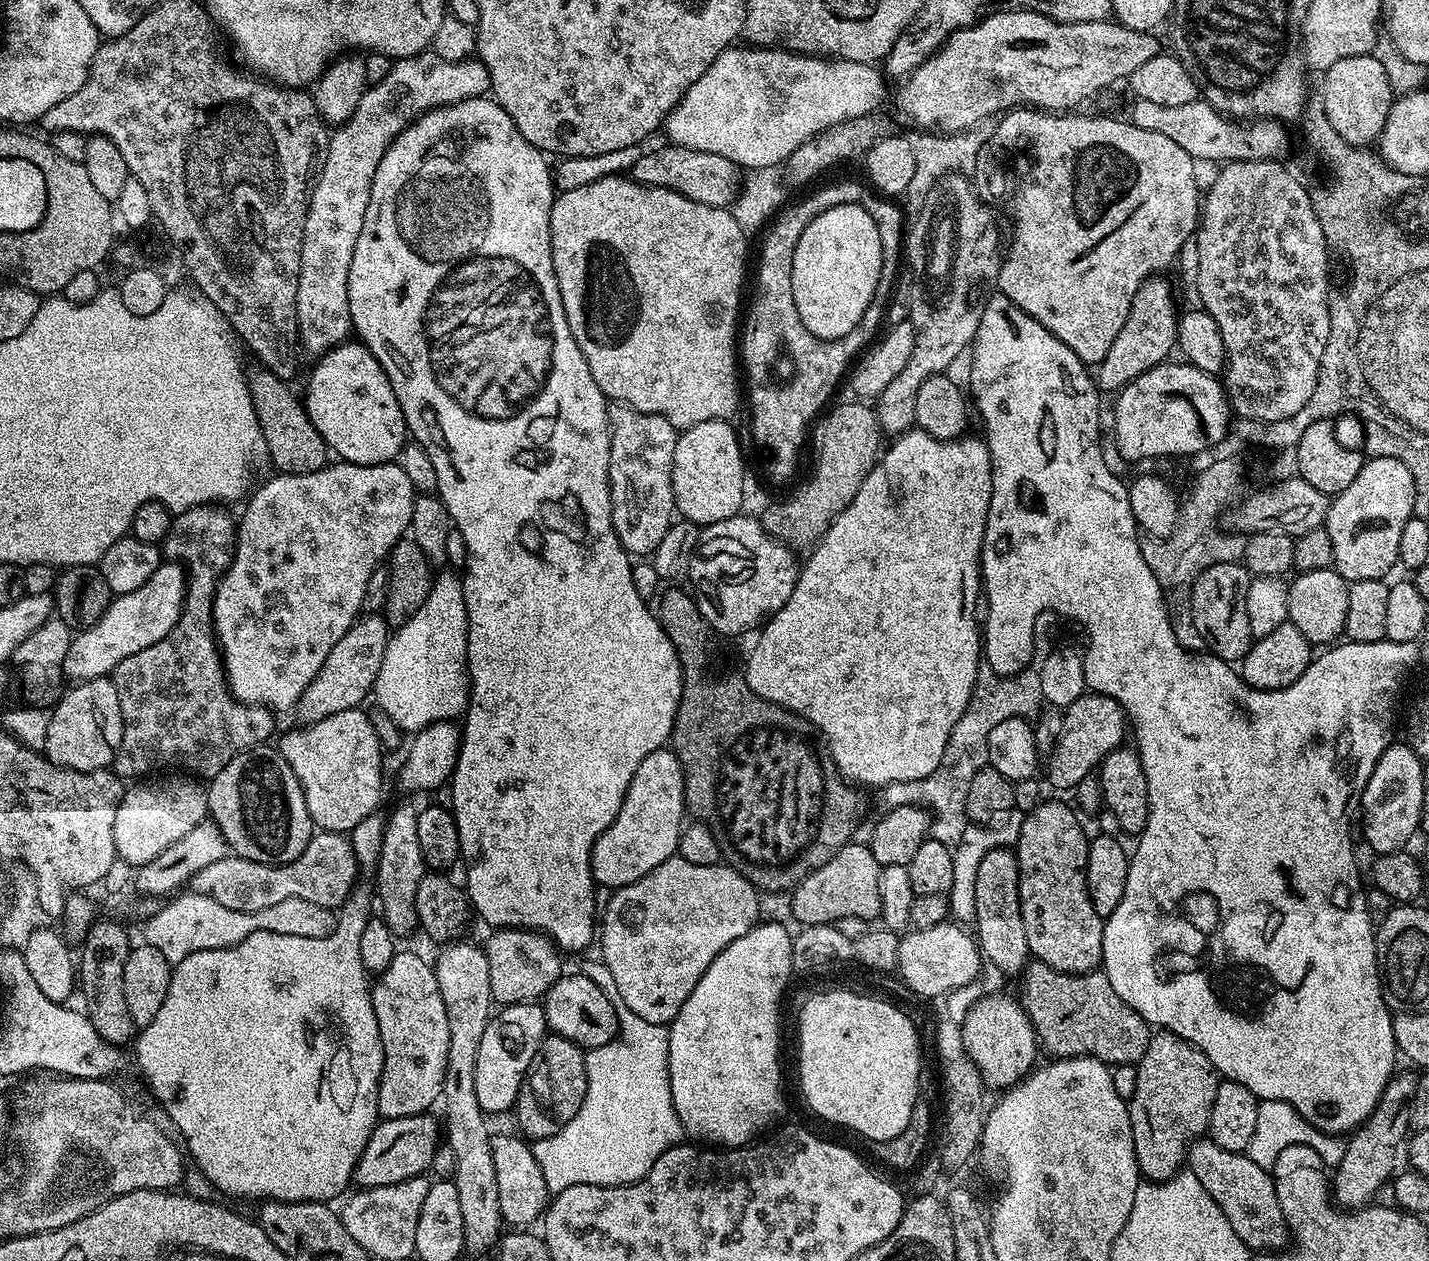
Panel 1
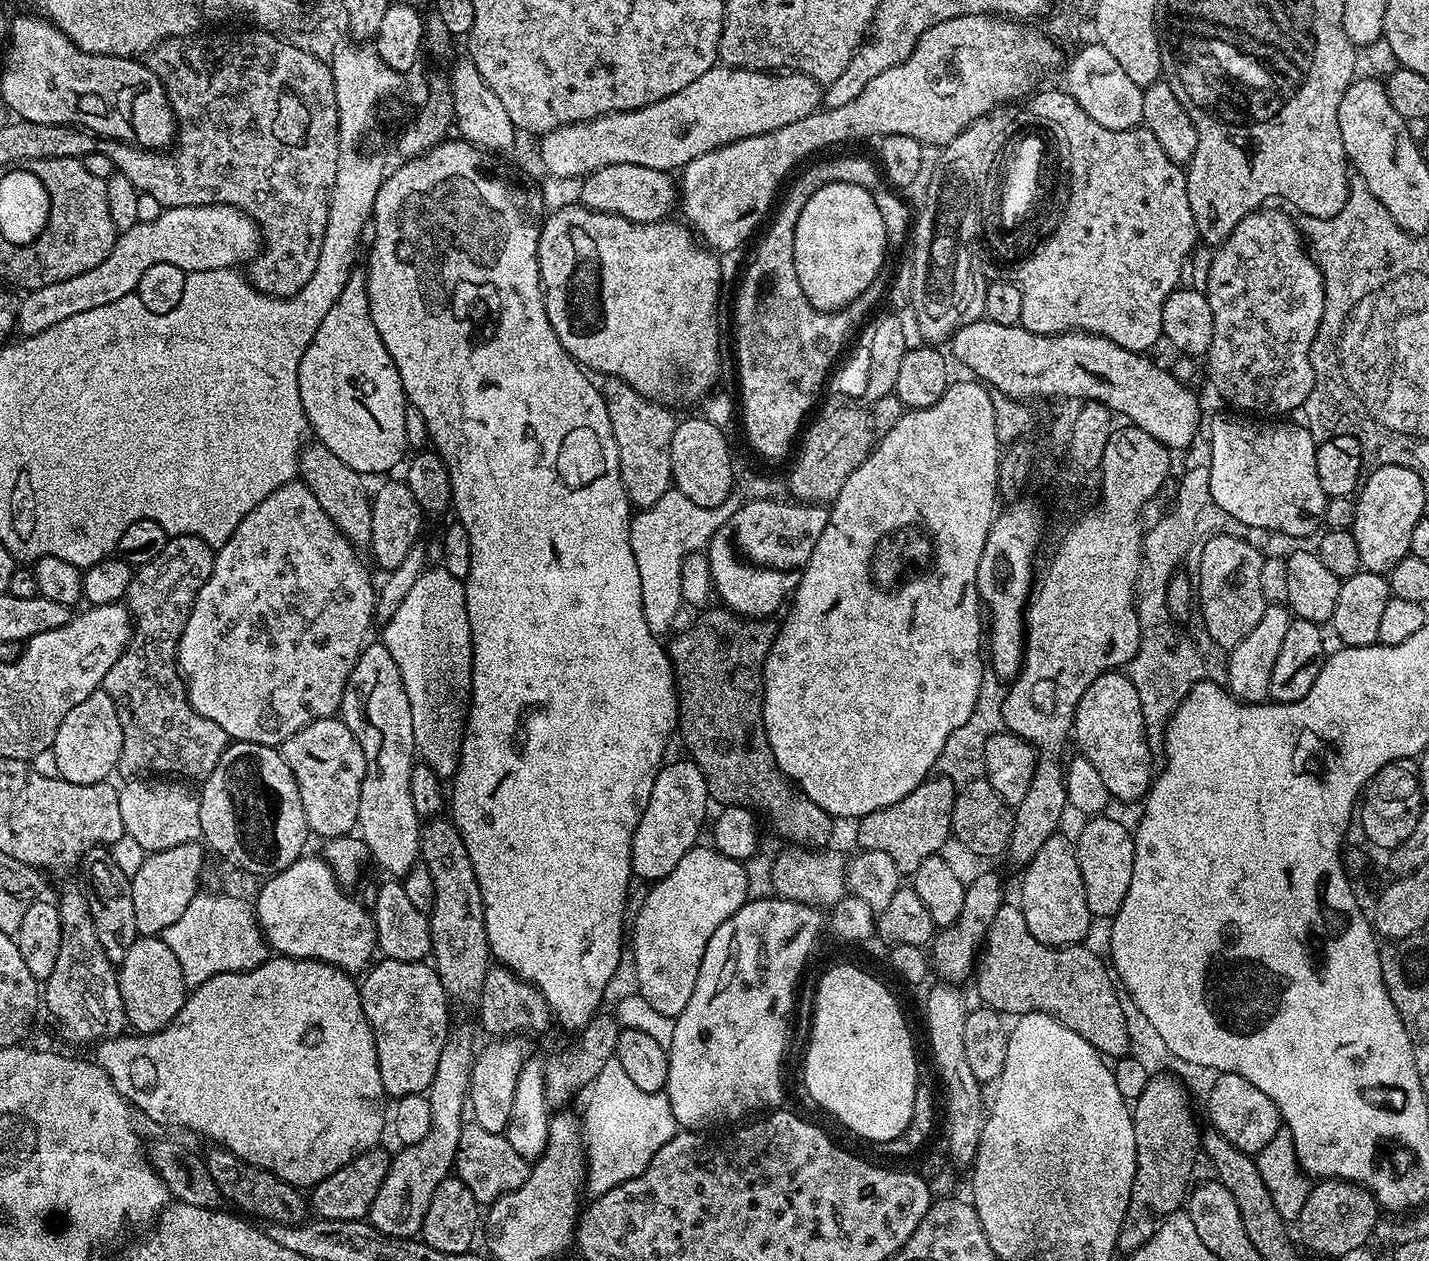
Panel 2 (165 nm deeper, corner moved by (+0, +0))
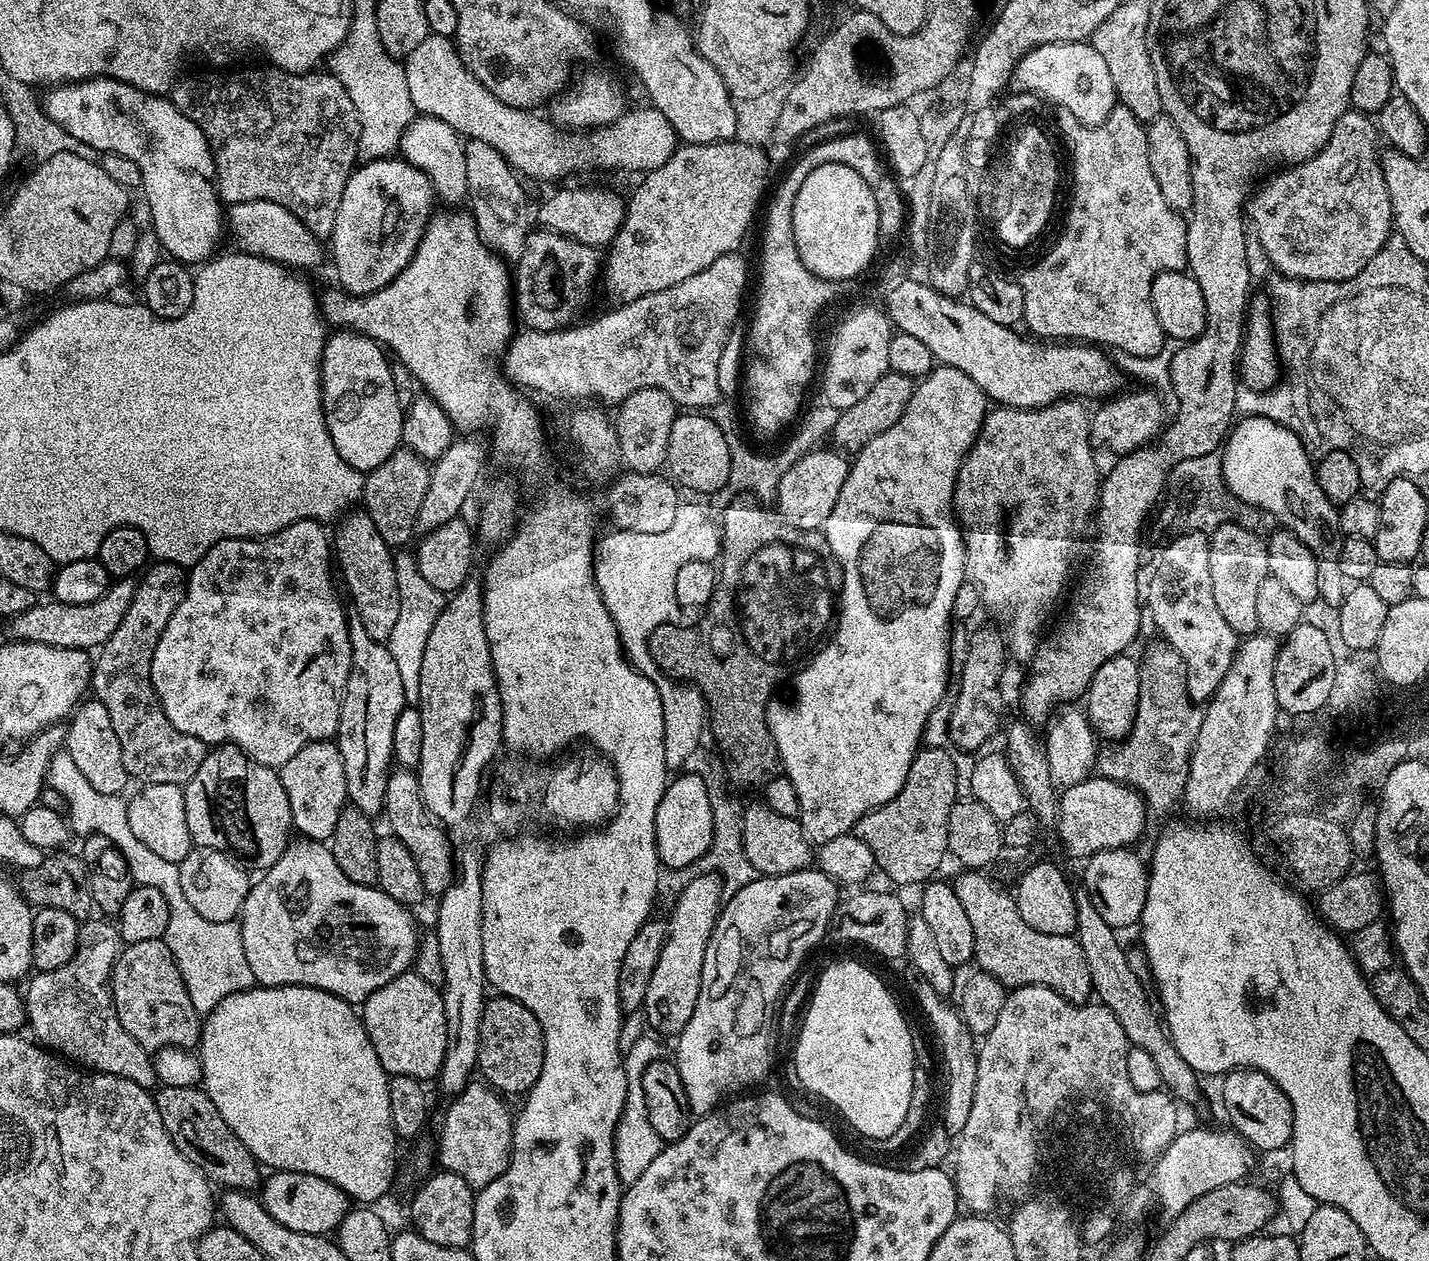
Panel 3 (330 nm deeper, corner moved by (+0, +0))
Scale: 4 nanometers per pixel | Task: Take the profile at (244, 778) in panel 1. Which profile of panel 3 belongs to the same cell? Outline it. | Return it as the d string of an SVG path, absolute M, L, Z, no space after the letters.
M222 744L213 747L202 766L198 766L198 774L194 774L194 778L183 785L183 789L186 798L186 824L190 826L193 845L213 847L214 850L226 852L233 858L239 858L252 870L267 870L274 866L274 862L278 862L278 858L282 858L282 854L288 849L294 829L290 798L286 798L286 790L282 790L280 773L277 769L267 768L252 760L236 745Z

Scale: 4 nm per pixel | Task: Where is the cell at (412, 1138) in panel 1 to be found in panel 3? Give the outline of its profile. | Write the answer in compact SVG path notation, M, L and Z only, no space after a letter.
M301 1172L271 1173L272 1177L262 1184L262 1203L265 1210L282 1226L290 1230L298 1230L302 1234L328 1236L339 1228L342 1218L350 1211L350 1197L334 1182L326 1182L326 1178L318 1178L318 1174L302 1174Z

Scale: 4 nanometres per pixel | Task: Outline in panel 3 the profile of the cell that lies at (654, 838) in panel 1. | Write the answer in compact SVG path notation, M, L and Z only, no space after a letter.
M684 772L669 779L668 789L658 802L658 814L654 818L656 849L661 865L665 868L690 867L697 865L711 846L713 815L710 812L709 795L705 783L697 773Z

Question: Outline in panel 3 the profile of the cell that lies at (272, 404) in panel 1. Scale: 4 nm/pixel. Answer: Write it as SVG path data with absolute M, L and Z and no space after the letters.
M363 510L349 511L339 517L336 526L336 536L334 532L330 544L334 549L334 560L338 565L338 574L343 587L346 589L351 611L358 618L362 618L362 626L366 629L366 634L370 634L370 638L387 642L398 623L400 613L398 574L393 549L381 538L374 522Z

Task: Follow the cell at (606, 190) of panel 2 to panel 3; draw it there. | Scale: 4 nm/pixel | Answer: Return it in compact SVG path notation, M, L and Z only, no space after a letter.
M560 188L550 193L540 208L538 204L534 216L541 229L569 236L583 244L608 246L622 226L625 207L625 197L608 188Z

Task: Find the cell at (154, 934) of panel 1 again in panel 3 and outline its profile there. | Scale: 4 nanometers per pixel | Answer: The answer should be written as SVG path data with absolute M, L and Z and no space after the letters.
M67 750L58 751L50 758L46 784L51 791L60 795L63 807L68 807L66 820L75 835L77 832L80 838L110 838L110 842L114 842L114 846L126 858L133 885L156 888L162 898L166 898L166 906L170 906L170 922L166 922L162 939L166 946L170 946L174 962L178 962L182 982L186 982L186 994L190 994L190 1002L194 1002L194 1010L201 1018L209 1016L218 1002L230 998L230 994L244 992L256 984L254 974L250 974L250 962L246 962L246 949L242 947L239 923L208 922L186 902L179 881L178 864L166 862L166 858L153 854L143 842L138 842L130 827L128 800L123 795L102 794L102 790L94 790Z

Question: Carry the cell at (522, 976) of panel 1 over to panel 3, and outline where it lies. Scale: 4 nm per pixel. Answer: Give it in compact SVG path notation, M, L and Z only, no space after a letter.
M499 994L493 997L485 1003L480 1023L480 1049L476 1059L478 1072L497 1092L520 1098L536 1085L538 1074L542 1074L542 1025L530 1010L526 1010L526 1006L522 1006L522 1002Z

